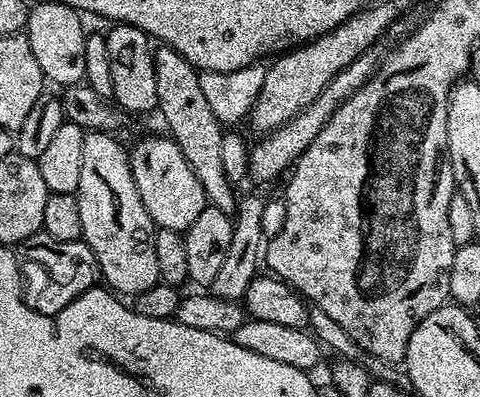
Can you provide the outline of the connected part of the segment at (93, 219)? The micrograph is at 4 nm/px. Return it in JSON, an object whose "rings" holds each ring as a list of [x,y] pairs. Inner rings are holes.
{"rings":[[[102,130],[85,133],[82,144],[82,176],[78,180],[75,196],[78,200],[78,212],[82,216],[82,241],[96,253],[101,279],[120,296],[135,296],[154,288],[160,281],[158,255],[154,252],[157,227],[152,225],[142,204],[142,196],[138,196],[129,151],[126,146],[124,150],[116,136]]]}

